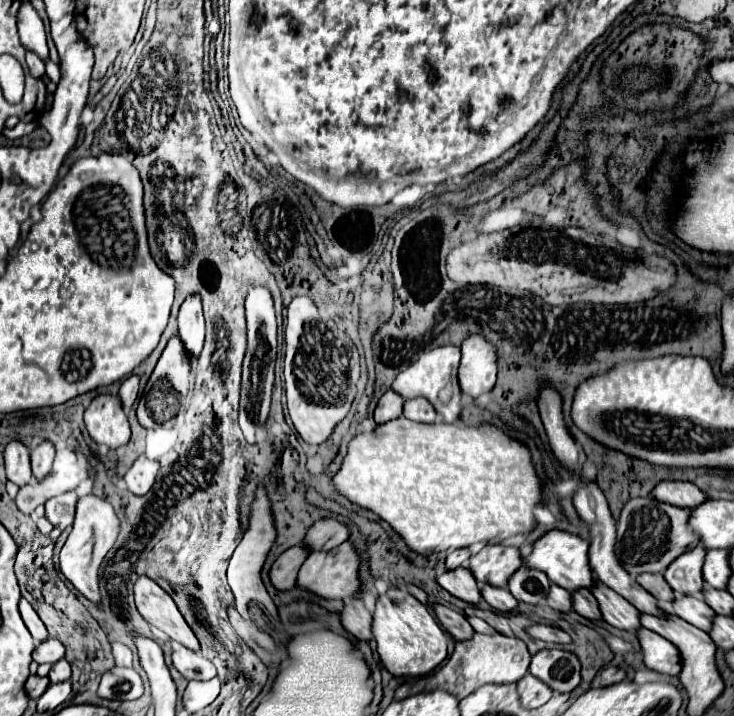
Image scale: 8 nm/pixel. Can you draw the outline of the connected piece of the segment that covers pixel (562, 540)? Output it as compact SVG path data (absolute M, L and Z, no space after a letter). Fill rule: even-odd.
M549 530L531 544L531 552L527 556L523 556L523 564L545 572L551 582L573 592L577 588L589 588L593 584L593 572L589 566L587 548L589 548L587 540L583 540L575 534L561 532L561 530Z

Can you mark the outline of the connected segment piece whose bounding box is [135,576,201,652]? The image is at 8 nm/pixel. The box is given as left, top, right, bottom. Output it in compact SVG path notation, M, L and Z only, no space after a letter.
M139 576L135 582L135 604L139 614L173 640L179 640L183 646L199 652L199 640L177 610L173 598L151 578Z

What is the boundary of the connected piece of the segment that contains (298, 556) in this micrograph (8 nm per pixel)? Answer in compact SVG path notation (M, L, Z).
M297 544L289 550L285 550L271 566L269 570L269 580L273 584L275 590L279 592L287 592L295 586L295 578L297 578L297 570L303 564L303 560L307 558L307 550L303 544Z

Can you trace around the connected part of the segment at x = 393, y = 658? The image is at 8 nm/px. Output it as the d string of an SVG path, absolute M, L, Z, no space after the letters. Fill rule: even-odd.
M391 588L377 598L373 614L373 634L383 668L391 676L423 676L439 666L447 656L447 636L425 604L405 590Z

